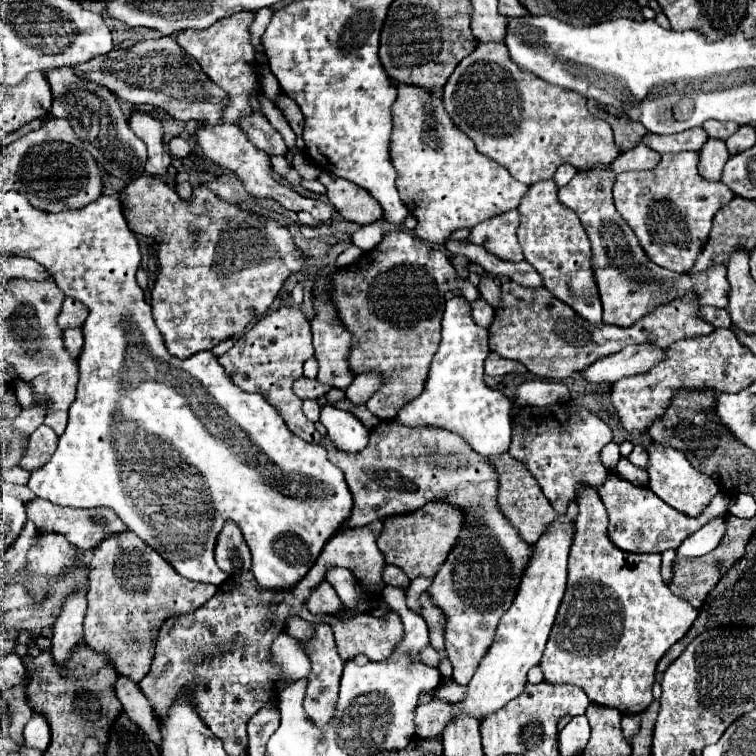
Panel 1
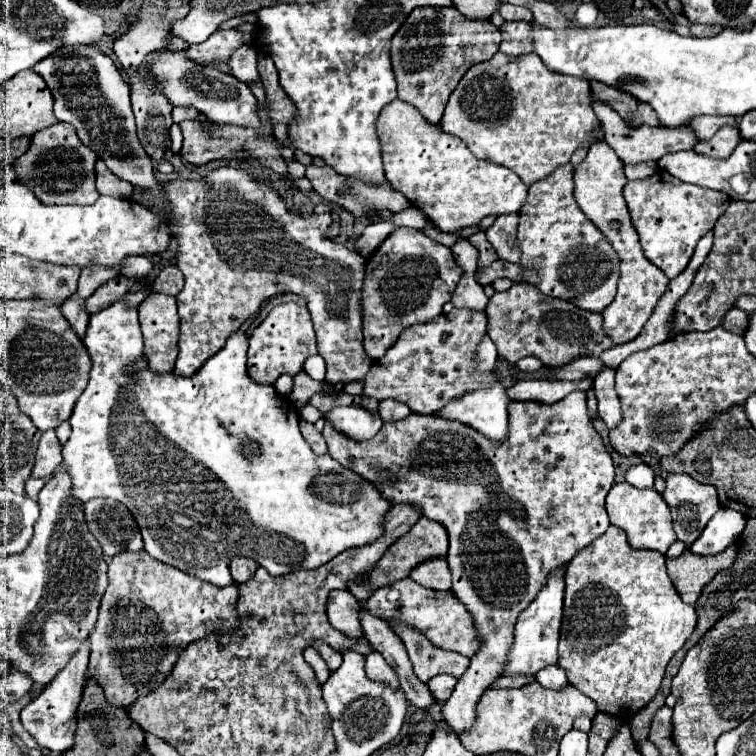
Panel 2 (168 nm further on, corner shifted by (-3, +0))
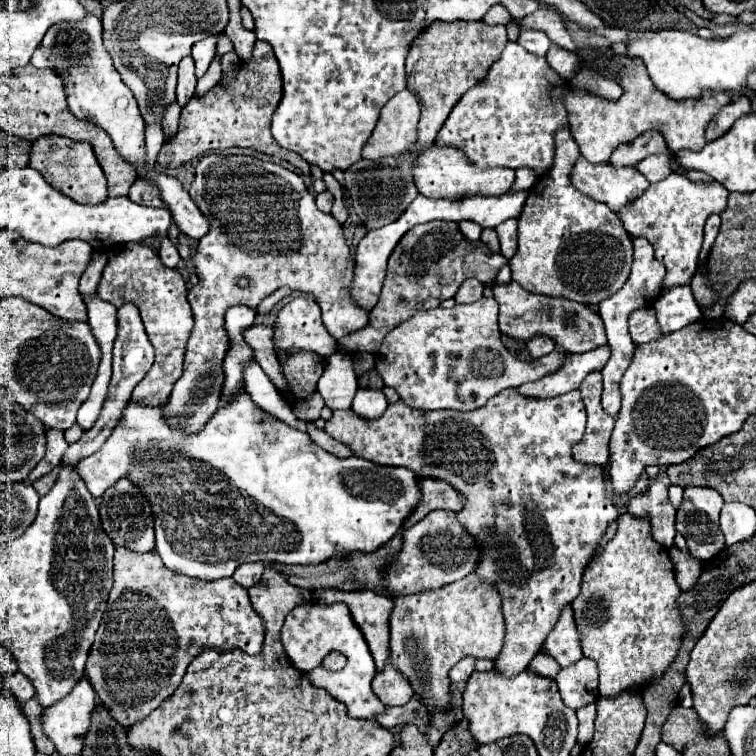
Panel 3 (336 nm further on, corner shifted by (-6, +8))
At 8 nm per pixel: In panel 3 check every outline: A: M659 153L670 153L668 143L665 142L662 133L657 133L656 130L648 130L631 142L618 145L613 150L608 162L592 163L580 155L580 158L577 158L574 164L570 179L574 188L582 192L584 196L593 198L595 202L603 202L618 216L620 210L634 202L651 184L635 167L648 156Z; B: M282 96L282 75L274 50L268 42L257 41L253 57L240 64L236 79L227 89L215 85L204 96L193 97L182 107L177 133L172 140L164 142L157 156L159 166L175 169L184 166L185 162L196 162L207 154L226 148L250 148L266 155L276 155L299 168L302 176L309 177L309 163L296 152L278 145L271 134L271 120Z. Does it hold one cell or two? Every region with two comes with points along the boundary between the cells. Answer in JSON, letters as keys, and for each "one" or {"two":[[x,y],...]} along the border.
{"A":{"two":[[609,160],[616,166],[630,165],[634,167]]},"B":"one"}

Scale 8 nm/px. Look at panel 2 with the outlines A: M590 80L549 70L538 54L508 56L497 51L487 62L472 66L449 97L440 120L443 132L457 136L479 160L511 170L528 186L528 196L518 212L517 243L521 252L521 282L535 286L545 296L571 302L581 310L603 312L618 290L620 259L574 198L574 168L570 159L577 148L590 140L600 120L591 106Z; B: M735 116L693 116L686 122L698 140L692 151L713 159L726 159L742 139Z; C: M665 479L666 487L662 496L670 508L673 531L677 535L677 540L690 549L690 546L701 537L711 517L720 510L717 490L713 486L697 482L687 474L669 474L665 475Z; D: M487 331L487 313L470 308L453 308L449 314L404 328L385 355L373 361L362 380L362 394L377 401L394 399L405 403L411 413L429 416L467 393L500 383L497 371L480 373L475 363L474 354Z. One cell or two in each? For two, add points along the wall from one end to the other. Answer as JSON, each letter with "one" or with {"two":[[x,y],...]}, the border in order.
{"A":{"two":[[569,163],[558,165],[550,173],[528,187]]},"B":{"two":[[737,125],[722,125],[710,137],[698,141]]},"C":"one","D":"one"}

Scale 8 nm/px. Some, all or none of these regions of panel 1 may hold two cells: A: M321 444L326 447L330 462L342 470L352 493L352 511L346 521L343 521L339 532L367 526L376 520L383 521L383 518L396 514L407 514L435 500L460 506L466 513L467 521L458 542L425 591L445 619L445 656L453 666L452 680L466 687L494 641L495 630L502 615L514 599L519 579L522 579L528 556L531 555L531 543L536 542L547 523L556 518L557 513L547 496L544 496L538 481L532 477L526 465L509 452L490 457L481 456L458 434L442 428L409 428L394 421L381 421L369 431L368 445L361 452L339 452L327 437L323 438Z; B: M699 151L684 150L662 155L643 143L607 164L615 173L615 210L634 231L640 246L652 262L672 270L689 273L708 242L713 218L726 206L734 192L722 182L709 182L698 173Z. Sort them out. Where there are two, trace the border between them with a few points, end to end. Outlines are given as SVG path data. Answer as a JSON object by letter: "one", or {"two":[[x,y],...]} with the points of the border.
{"A":{"two":[[487,457],[497,475],[498,511],[517,534],[530,544]]},"B":{"two":[[661,155],[656,164],[649,169],[622,171],[615,175]]}}

